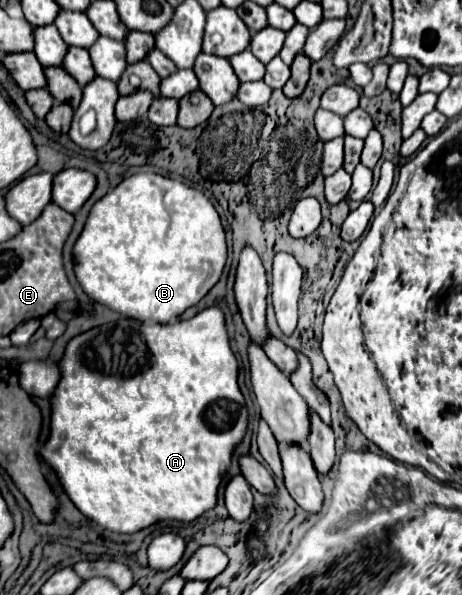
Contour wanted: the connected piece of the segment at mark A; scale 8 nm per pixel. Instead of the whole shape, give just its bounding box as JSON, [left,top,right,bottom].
[42,306,250,534]

